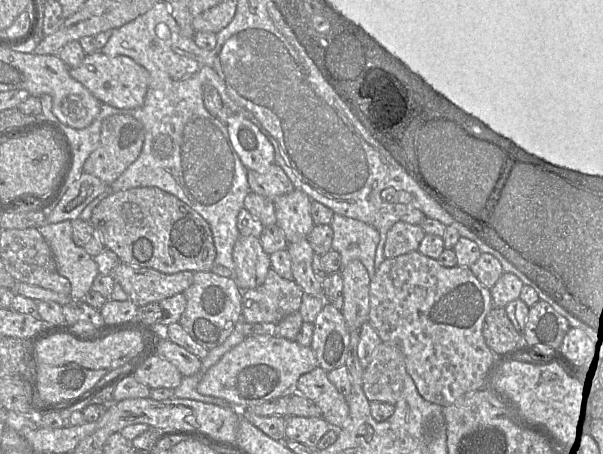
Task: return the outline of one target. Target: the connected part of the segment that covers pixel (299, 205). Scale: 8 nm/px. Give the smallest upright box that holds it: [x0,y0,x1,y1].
[273,189,315,243]

